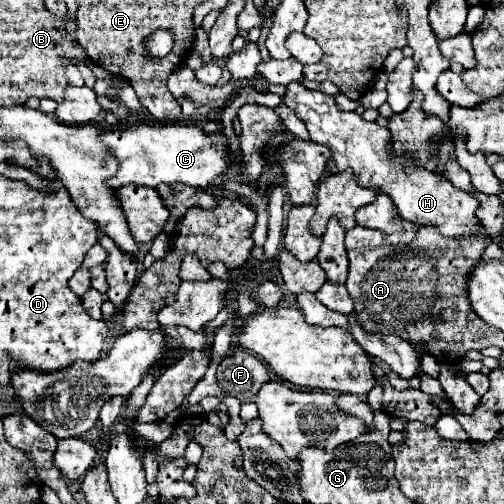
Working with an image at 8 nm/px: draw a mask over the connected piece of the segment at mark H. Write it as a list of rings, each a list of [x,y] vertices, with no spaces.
[[[300,82],[290,84],[290,90],[286,92],[284,102],[306,124],[310,140],[324,144],[334,152],[338,170],[352,168],[354,180],[360,186],[384,190],[392,198],[394,206],[400,210],[398,214],[404,220],[410,220],[410,222],[422,224],[422,226],[430,226],[430,224],[438,226],[440,234],[448,236],[448,238],[484,234],[478,228],[478,218],[474,214],[474,210],[478,208],[476,198],[472,198],[464,190],[454,188],[440,174],[420,170],[420,168],[404,170],[402,166],[398,166],[390,160],[390,154],[386,152],[386,142],[390,140],[388,128],[382,128],[376,122],[368,122],[356,112],[340,110],[334,96],[326,96],[318,90],[308,90]]]

